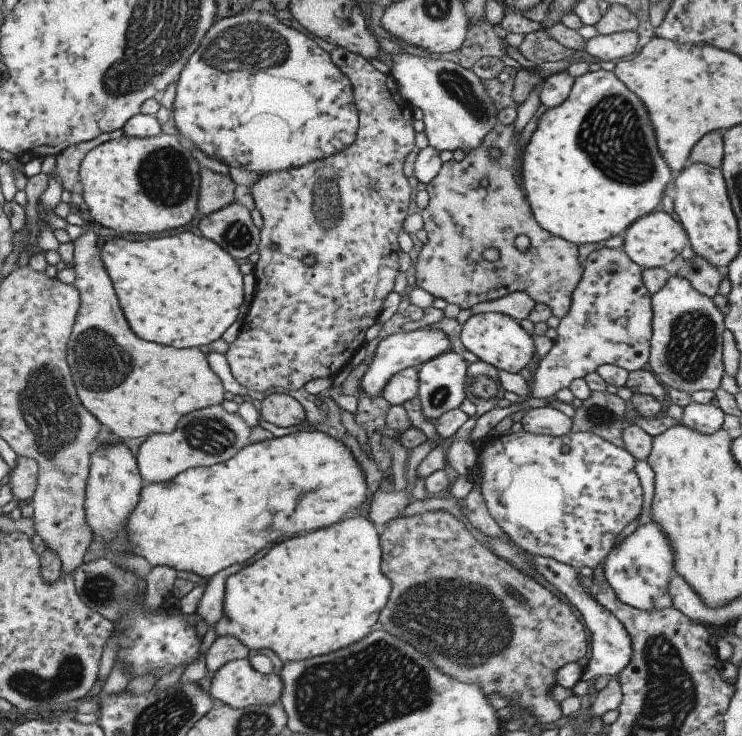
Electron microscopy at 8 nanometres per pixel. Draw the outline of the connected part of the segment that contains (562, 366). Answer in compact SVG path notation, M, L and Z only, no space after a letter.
M601 248L589 253L582 264L581 278L571 293L569 310L558 320L555 339L551 349L537 363L533 371L530 396L533 398L553 398L555 392L569 386L575 379L583 379L595 373L597 366L610 364L631 372L643 368L648 362L651 338L652 308L650 294L641 280L640 266L637 266L623 250Z

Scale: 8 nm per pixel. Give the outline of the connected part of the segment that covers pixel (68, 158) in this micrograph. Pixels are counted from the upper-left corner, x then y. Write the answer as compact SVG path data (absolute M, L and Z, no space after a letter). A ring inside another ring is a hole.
M120 130L115 132L98 134L93 140L80 142L75 146L69 146L62 150L55 158L55 168L51 172L51 176L57 176L61 182L61 188L70 192L78 190L78 168L81 159L98 144L102 142L119 138L123 135Z

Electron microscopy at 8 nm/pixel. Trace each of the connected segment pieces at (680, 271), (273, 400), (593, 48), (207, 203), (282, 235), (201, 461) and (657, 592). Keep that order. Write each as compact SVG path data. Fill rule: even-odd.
M693 255L691 258L678 256L677 258L679 262L677 262L677 268L675 268L675 276L687 278L687 282L690 282L699 294L712 299L717 294L717 287L722 280L717 268L707 264L701 256Z
M273 393L259 403L258 414L276 427L296 426L305 420L305 412L297 400L286 394Z
M619 31L608 35L598 34L587 39L585 52L597 60L617 60L635 51L639 37L635 31Z
M201 167L199 170L197 213L208 215L231 204L235 185L230 177Z
M336 47L328 52L331 62L341 70L343 76L349 80L353 92L353 100L357 107L358 127L355 140L351 146L336 155L328 156L320 161L309 162L301 168L292 168L291 170L279 170L279 172L269 172L269 174L260 174L259 180L249 186L249 192L253 200L253 206L259 210L262 218L260 228L260 241L258 242L257 253L258 260L254 264L252 274L256 280L257 287L253 292L253 298L248 304L247 309L243 310L240 316L240 328L237 337L231 344L228 344L224 353L231 376L235 382L246 391L253 390L264 392L269 388L284 388L285 390L298 390L310 380L317 378L332 378L337 372L350 362L351 357L357 350L365 344L365 330L376 323L379 312L382 308L382 302L393 288L393 280L397 276L398 257L397 235L398 230L407 216L407 206L409 206L410 189L408 178L401 172L405 156L413 148L413 136L415 131L412 127L412 107L401 98L394 80L389 74L379 72L367 62L361 55L353 54L347 49ZM305 257L313 257L314 263L306 265L303 263Z
M211 405L181 415L173 432L148 436L137 450L136 464L144 484L167 482L189 468L208 467L235 456L249 444L249 428L239 414L226 412L221 405Z
M652 520L639 524L625 536L609 551L602 565L604 578L619 602L639 610L663 610L672 606L667 584L674 572L673 551L667 536Z

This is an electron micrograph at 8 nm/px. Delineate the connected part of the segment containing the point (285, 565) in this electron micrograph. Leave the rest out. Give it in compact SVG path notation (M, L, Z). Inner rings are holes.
M345 516L341 519L341 524L337 526L327 526L327 528L321 528L321 530L315 530L315 532L309 532L305 536L295 536L295 538L289 538L281 544L273 544L267 553L261 558L257 558L253 564L249 564L245 567L234 568L234 571L225 579L224 587L225 594L223 596L221 618L215 623L214 632L215 636L233 636L237 638L245 648L248 650L261 650L267 648L272 652L275 652L277 658L282 663L289 661L302 661L311 657L321 656L335 652L340 648L345 648L353 642L361 640L363 636L367 636L371 632L371 626L373 622L378 621L378 614L381 609L387 604L388 594L390 593L391 585L390 580L381 573L380 570L380 556L381 549L378 539L379 531L368 521L368 518L361 516Z

